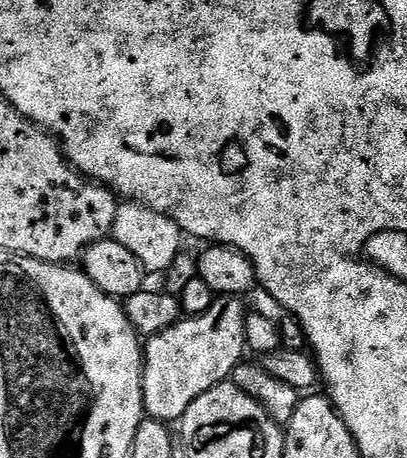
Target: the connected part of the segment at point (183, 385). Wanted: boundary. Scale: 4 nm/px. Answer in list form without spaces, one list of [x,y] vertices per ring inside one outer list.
[[[218,296],[210,309],[198,315],[187,315],[185,318],[166,328],[160,334],[149,337],[144,344],[142,358],[142,389],[144,390],[144,412],[151,420],[163,422],[181,421],[183,414],[212,386],[225,384],[234,375],[235,368],[243,363],[242,352],[247,351],[244,322],[248,308],[236,296]]]

